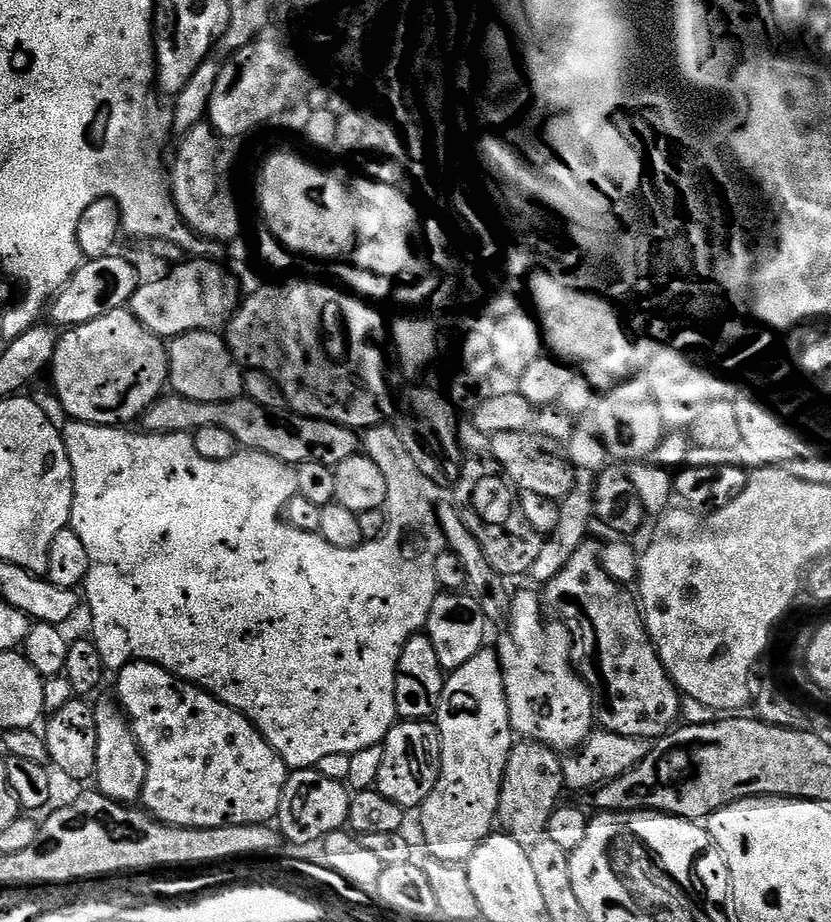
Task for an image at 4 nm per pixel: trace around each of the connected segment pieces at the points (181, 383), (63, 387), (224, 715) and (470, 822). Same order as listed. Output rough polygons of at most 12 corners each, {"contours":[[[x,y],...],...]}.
{"contours":[[[188,332],[168,346],[171,388],[205,404],[237,399],[227,341]],[[127,307],[55,341],[65,417],[137,419],[157,341]],[[156,664],[115,699],[172,828],[275,821],[290,770]],[[502,664],[444,681],[440,773],[418,809],[433,861],[493,835],[514,733]]]}

